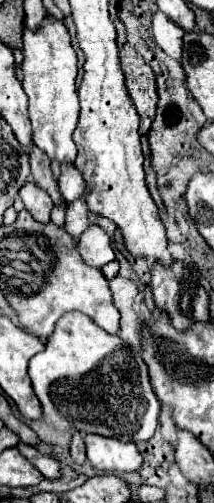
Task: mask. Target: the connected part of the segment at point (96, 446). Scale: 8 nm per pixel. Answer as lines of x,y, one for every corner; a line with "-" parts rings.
88,434
84,438
90,464
104,474
138,472
142,468
142,456
136,444
126,444
114,438

